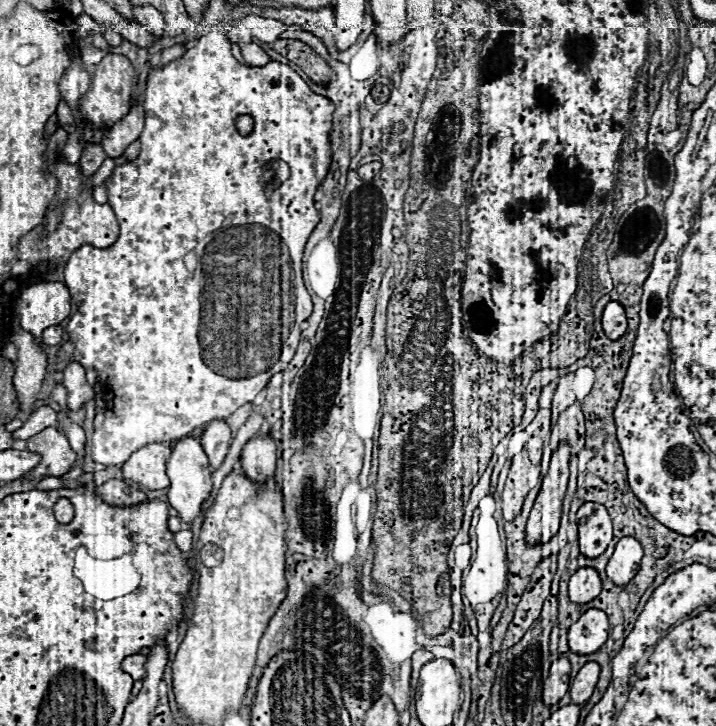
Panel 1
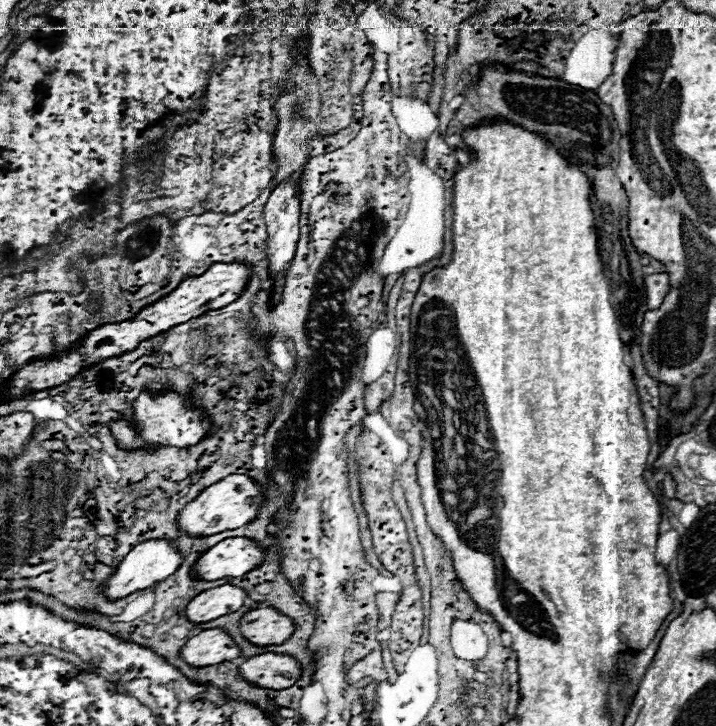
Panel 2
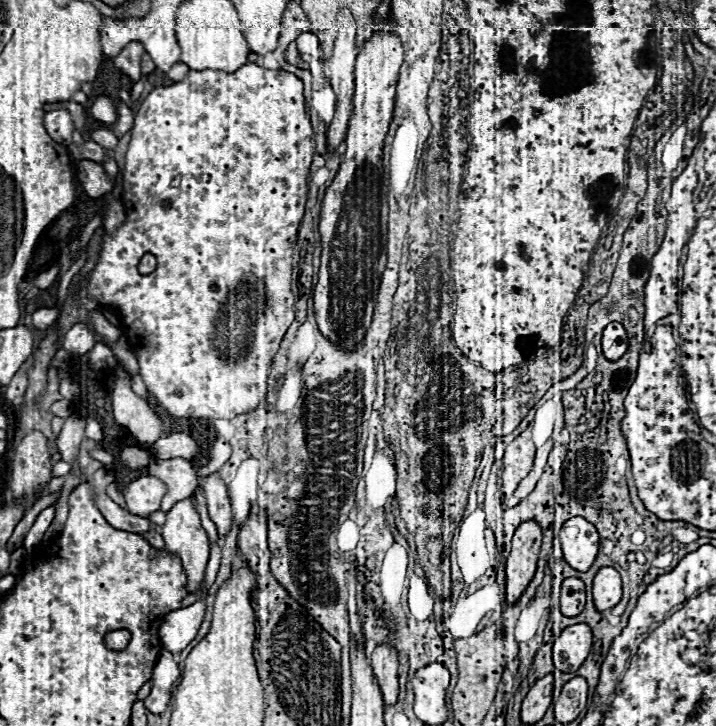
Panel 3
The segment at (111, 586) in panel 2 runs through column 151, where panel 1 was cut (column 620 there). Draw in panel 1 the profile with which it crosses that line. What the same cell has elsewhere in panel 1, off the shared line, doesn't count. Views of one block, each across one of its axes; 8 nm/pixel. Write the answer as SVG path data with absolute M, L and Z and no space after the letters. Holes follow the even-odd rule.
M622 538L616 544L616 550L612 554L612 558L608 560L606 566L606 576L610 582L614 582L616 586L626 586L638 572L640 560L642 560L642 546L636 538Z

